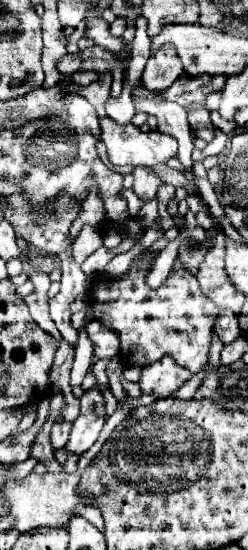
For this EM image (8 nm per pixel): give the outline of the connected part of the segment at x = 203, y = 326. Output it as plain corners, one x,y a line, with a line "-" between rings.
179,261
165,283
157,291
151,291
145,283
147,271
131,269
123,279
109,279
101,277
95,281
93,299
101,303
101,307
91,307
93,319
101,321
109,329
117,331
121,339
121,353
123,359
145,367
153,361
159,361
165,355
171,355
177,365
197,373
209,367
209,343
211,343
211,319
209,315
195,315
193,305
213,305
201,287
197,285
195,275
187,273

